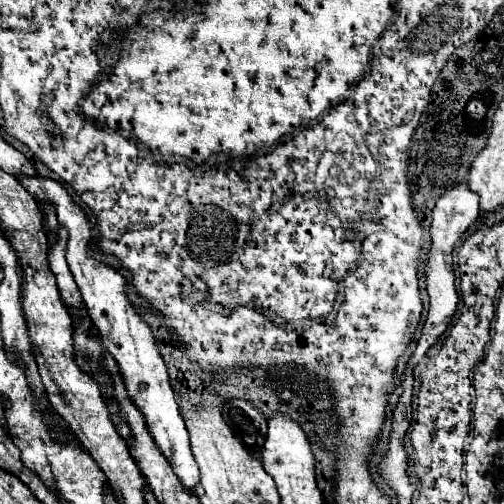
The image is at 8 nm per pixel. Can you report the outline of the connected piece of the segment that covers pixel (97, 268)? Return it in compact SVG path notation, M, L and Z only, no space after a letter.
M35 176L35 178L21 178L21 184L37 200L47 200L47 202L55 204L59 222L69 230L67 264L69 264L71 274L81 290L89 318L93 320L93 326L97 328L97 332L101 336L101 344L117 362L117 368L125 382L129 400L143 414L153 442L157 444L161 454L169 460L175 476L181 480L185 490L195 492L195 486L199 482L199 468L191 454L189 434L187 434L183 416L179 414L179 406L177 406L177 400L175 400L175 394L173 394L173 388L169 382L169 374L167 374L165 362L157 350L157 342L151 334L151 328L139 318L139 314L133 310L133 306L125 294L125 278L117 270L97 262L95 258L87 258L87 250L89 250L89 242L91 242L91 224L89 224L87 216L83 214L83 210L73 202L69 192L59 182Z

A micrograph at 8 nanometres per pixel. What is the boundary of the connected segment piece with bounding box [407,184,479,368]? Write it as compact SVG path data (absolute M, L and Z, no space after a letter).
M459 184L457 188L445 192L433 210L433 222L431 222L431 248L427 254L427 264L425 264L425 288L429 294L429 314L427 314L427 322L423 326L421 332L421 340L419 340L419 350L415 352L415 356L411 356L409 366L407 368L415 368L419 364L419 360L427 354L427 350L441 338L441 334L447 330L455 310L457 310L457 290L455 290L455 274L453 269L453 248L457 244L457 240L463 236L463 232L467 232L467 228L471 226L471 222L475 222L479 216L479 196L473 194L467 184Z

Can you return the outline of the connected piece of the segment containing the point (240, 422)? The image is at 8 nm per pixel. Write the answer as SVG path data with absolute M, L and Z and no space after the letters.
M231 400L223 406L223 418L249 452L263 448L267 438L267 420L259 408L245 400Z

